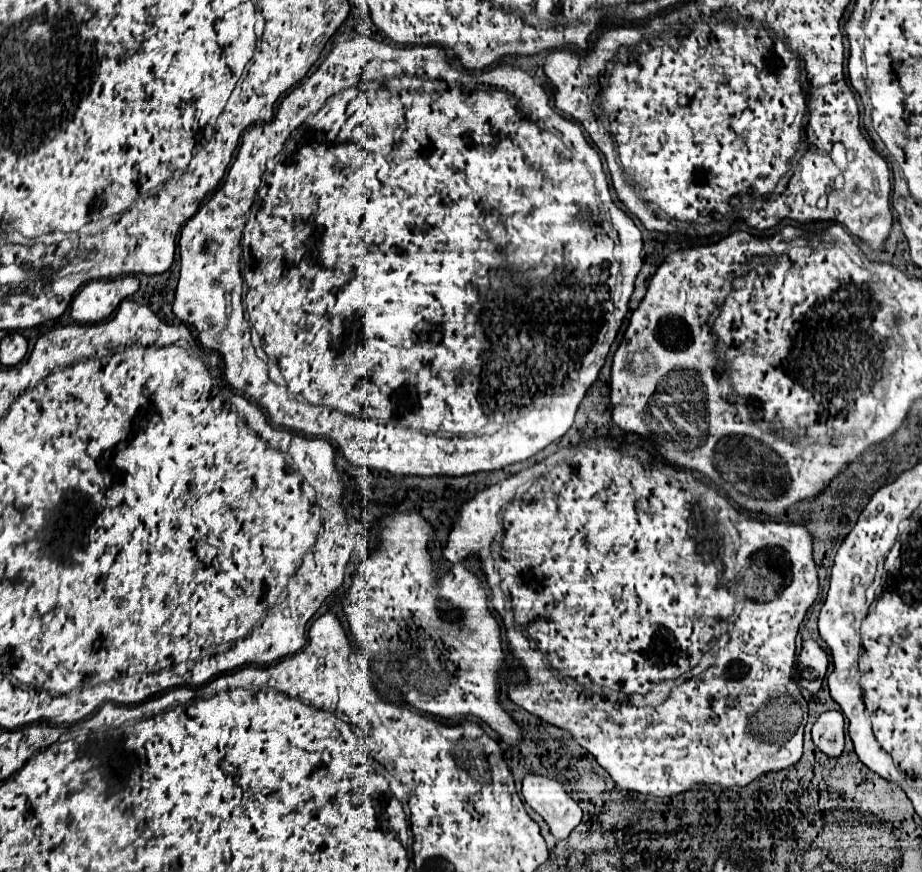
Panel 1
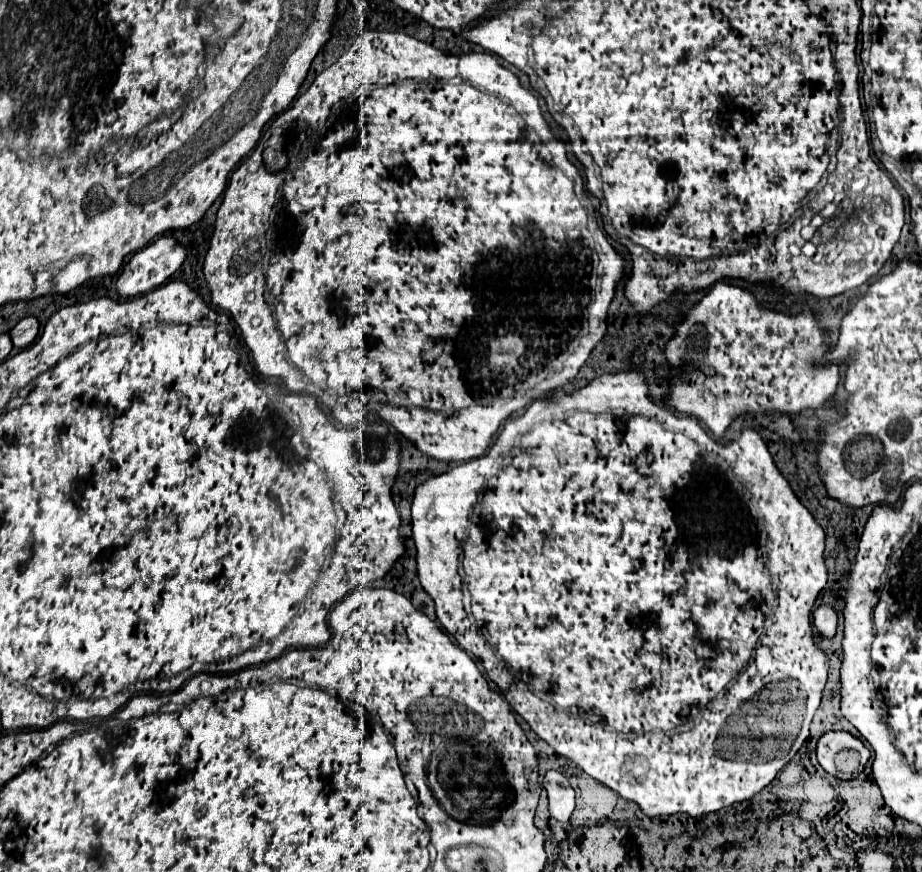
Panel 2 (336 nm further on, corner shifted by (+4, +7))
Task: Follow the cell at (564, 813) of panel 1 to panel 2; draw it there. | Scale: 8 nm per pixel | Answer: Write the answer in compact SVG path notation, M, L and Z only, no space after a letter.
M550 770L550 772L546 772L542 786L548 792L550 814L560 822L568 822L576 808L574 788L570 786L568 778L556 770Z

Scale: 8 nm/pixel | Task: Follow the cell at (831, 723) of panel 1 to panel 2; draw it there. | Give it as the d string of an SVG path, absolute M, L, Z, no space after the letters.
M828 732L818 740L816 756L828 774L840 780L852 780L864 772L870 750L848 732Z

